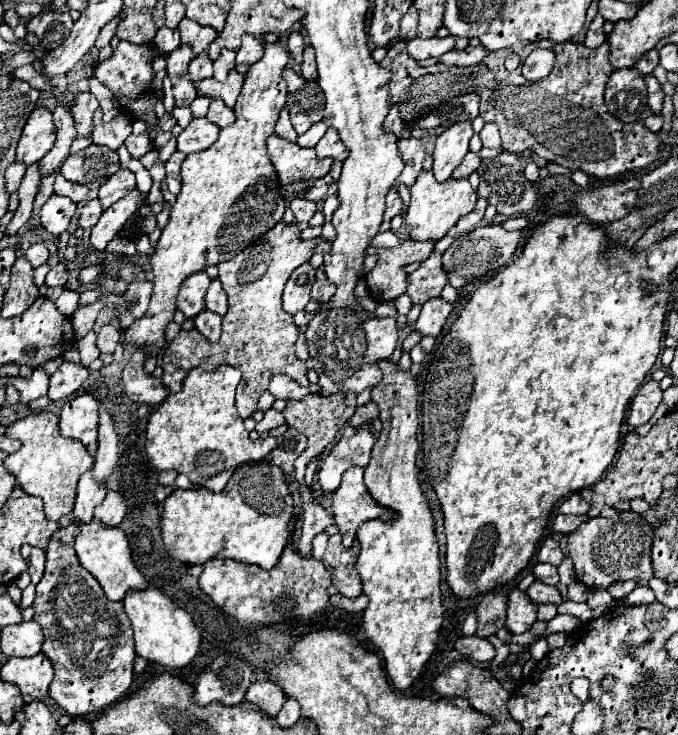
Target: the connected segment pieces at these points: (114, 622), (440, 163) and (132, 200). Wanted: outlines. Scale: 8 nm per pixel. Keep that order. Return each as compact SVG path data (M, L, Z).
M70 524L68 528L60 528L58 532L54 532L54 536L50 538L50 544L46 548L46 570L40 584L36 586L36 600L32 604L32 608L36 610L34 620L42 626L46 638L42 652L52 660L56 670L50 684L50 696L70 716L90 714L120 700L132 684L132 660L136 656L132 626L124 612L124 604L108 600L98 580L86 568L82 568L74 552L76 534L78 524Z
M460 122L450 126L444 134L438 136L436 148L434 148L434 178L438 182L444 182L452 176L454 168L462 164L464 156L468 154L468 142L472 138L472 124L470 122Z
M132 190L128 196L118 200L114 206L104 210L100 222L90 230L90 246L96 252L104 252L108 242L120 232L124 222L140 208L140 194Z

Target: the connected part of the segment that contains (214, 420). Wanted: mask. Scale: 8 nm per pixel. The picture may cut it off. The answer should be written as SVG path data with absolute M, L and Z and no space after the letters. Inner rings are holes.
M218 366L214 372L194 368L178 394L170 394L150 416L146 428L146 454L156 470L176 470L186 474L192 484L220 492L232 472L246 462L264 460L274 448L276 438L266 436L258 442L248 438L244 420L236 412L234 392L242 374L232 366Z

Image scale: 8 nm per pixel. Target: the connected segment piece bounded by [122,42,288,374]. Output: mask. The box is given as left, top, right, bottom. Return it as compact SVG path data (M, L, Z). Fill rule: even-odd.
M280 42L266 44L262 60L252 64L246 74L246 82L234 106L236 122L222 128L220 138L208 150L186 156L182 164L182 190L172 204L170 220L162 228L162 236L150 256L154 290L148 310L122 332L122 344L146 352L146 374L152 374L156 368L152 346L158 348L158 344L164 344L166 326L174 320L176 296L182 280L208 266L232 260L242 248L248 248L282 220L286 204L280 194L278 176L266 154L266 138L274 134L278 114L286 104L288 90L280 74L286 64L288 54L284 46Z

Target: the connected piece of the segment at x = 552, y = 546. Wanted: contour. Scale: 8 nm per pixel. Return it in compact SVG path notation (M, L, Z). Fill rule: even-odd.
M546 538L538 550L538 562L548 562L552 566L560 566L564 560L564 552L560 550L560 544L552 538Z

